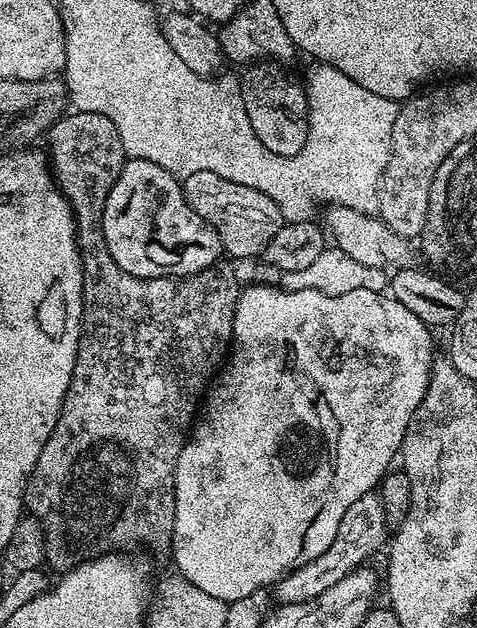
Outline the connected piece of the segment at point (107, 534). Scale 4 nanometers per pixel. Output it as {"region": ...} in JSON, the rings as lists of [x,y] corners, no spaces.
{"region":[[[70,111],[66,113],[61,119],[57,121],[49,130],[45,137],[46,143],[49,142],[49,150],[47,149],[47,156],[49,164],[52,169],[52,173],[56,179],[56,184],[63,192],[63,196],[69,202],[71,206],[71,212],[74,214],[75,220],[75,231],[76,240],[79,244],[79,257],[83,263],[83,326],[79,333],[79,349],[75,355],[75,365],[73,366],[73,374],[71,375],[71,381],[69,382],[69,390],[65,394],[63,399],[63,408],[59,412],[59,417],[55,423],[55,428],[51,432],[51,437],[45,442],[45,446],[41,450],[41,458],[37,458],[35,468],[31,472],[31,477],[27,479],[27,489],[23,491],[23,503],[26,511],[30,515],[34,516],[36,520],[41,522],[41,526],[45,530],[45,554],[47,559],[45,561],[48,569],[56,568],[56,573],[62,574],[68,572],[71,568],[75,568],[79,564],[83,564],[87,560],[92,560],[94,556],[106,556],[108,552],[119,552],[120,550],[131,550],[127,548],[135,548],[138,544],[148,544],[155,552],[166,553],[171,547],[171,535],[173,535],[173,514],[175,513],[175,467],[177,466],[177,458],[181,454],[183,449],[183,441],[187,439],[189,435],[189,429],[197,415],[197,409],[201,404],[201,397],[204,395],[205,389],[210,385],[212,377],[215,376],[217,369],[224,363],[225,357],[228,355],[229,349],[233,343],[231,338],[231,331],[233,330],[233,318],[235,317],[235,307],[239,301],[239,293],[241,291],[241,284],[235,281],[235,272],[230,268],[230,263],[223,264],[224,262],[216,262],[211,267],[201,270],[197,274],[192,276],[162,276],[161,278],[137,278],[133,274],[129,274],[125,270],[121,270],[121,266],[117,266],[117,262],[113,262],[113,258],[109,254],[109,250],[105,246],[104,236],[104,204],[107,201],[109,190],[112,189],[113,183],[121,174],[121,170],[124,168],[127,155],[124,147],[121,143],[120,135],[117,133],[117,126],[114,125],[109,118],[106,118],[105,114],[98,114],[96,111]]]}

